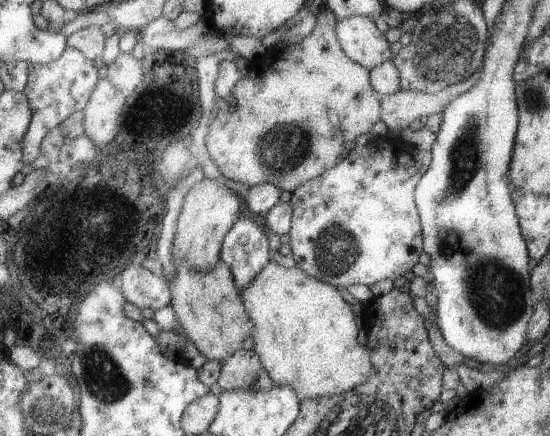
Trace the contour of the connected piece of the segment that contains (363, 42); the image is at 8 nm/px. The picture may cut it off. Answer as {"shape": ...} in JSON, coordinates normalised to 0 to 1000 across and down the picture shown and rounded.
{"shape":[[[645,37],[613,48],[611,57],[616,94],[645,144],[676,161],[716,135],[711,99],[685,67],[678,44]]]}

